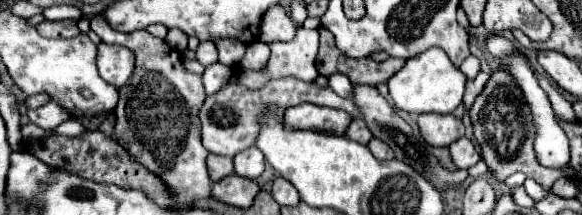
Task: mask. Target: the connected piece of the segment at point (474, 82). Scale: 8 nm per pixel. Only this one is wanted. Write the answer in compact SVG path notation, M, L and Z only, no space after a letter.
M480 71L474 79L470 79L470 81L466 83L466 93L464 93L464 107L466 107L466 109L474 103L474 99L476 99L478 93L480 93L480 89L486 85L488 77L490 77L490 73Z

